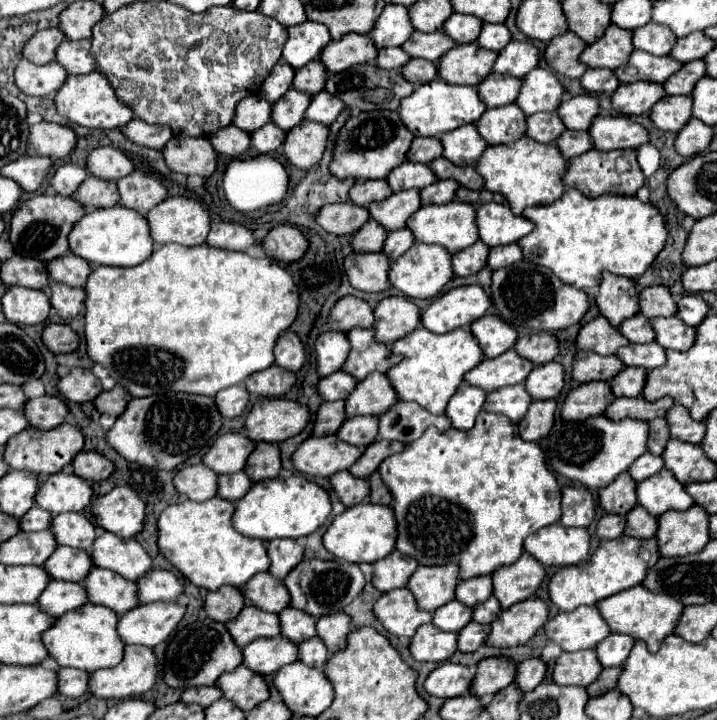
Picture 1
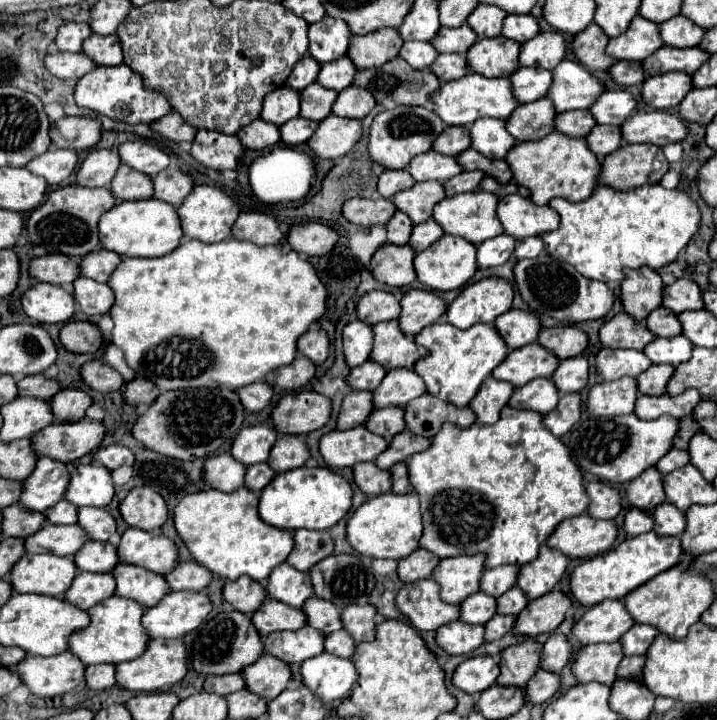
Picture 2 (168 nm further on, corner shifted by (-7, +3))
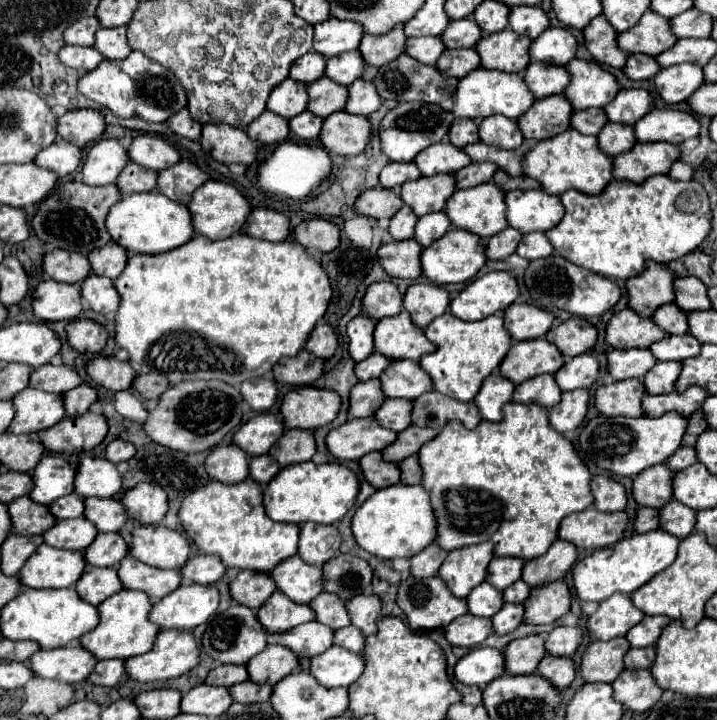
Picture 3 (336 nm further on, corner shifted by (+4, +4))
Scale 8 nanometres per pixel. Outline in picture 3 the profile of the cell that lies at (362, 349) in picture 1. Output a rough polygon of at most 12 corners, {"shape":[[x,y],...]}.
{"shape":[[408,312],[382,318],[374,352],[414,360],[434,352]]}

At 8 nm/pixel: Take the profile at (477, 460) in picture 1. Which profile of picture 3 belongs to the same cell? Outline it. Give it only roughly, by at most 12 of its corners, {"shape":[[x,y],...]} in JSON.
{"shape":[[548,410],[420,448],[434,544],[532,560],[592,476]]}

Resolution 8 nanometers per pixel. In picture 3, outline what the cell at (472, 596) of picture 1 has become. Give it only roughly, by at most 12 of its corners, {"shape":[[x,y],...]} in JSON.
{"shape":[[496,556],[486,582],[504,590],[520,580],[524,560]]}

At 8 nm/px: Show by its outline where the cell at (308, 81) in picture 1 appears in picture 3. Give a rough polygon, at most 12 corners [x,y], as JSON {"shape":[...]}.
{"shape":[[360,52],[328,58],[324,76],[348,86],[362,74]]}

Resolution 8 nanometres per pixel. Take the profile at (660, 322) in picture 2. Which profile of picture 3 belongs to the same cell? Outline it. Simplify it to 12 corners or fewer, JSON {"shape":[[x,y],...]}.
{"shape":[[676,304],[660,306],[652,320],[666,334],[688,332],[686,312]]}

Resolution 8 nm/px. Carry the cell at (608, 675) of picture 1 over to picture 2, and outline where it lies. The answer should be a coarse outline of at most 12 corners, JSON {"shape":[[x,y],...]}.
{"shape":[[645,655],[625,657],[617,669],[621,679],[641,679]]}

